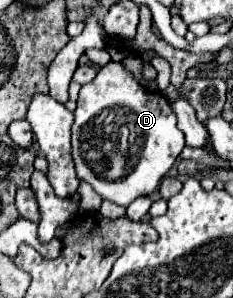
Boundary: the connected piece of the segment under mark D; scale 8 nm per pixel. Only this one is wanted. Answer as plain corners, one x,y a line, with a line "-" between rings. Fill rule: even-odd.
110,61
98,69
94,81
82,85
72,125
72,159
76,175
90,183
92,189
106,201
128,207
134,199
152,195
184,145
184,133
176,127
176,117
166,97
158,92
146,91
120,63

